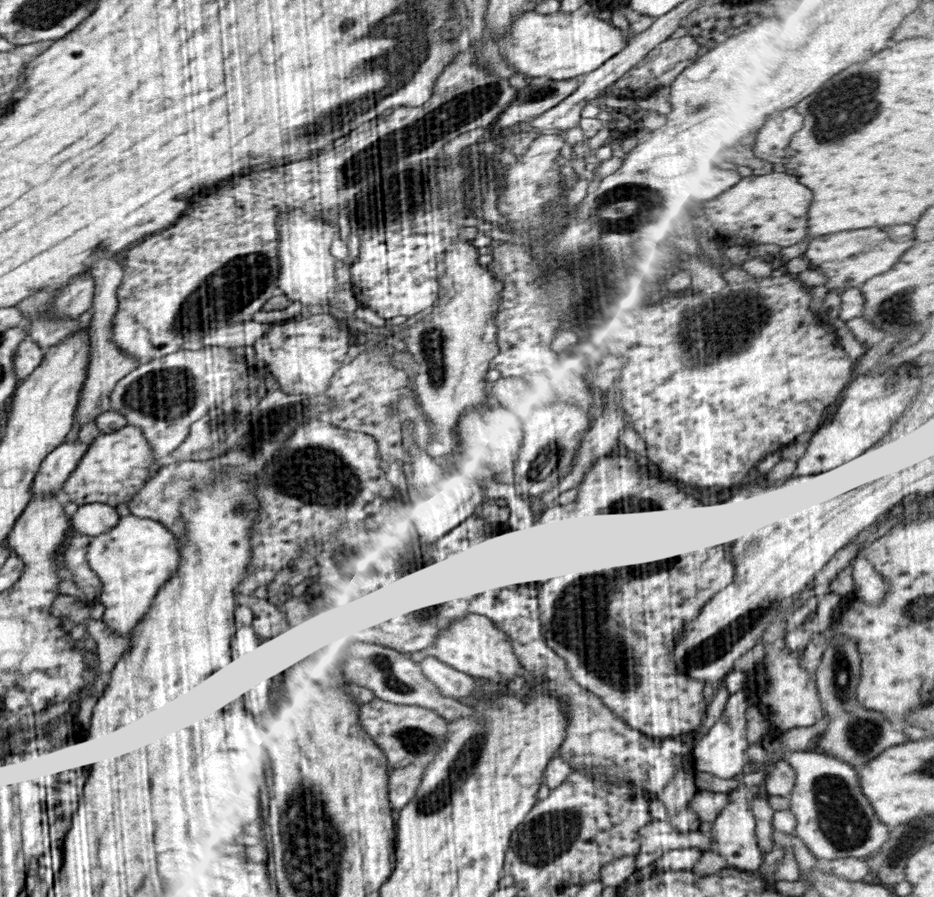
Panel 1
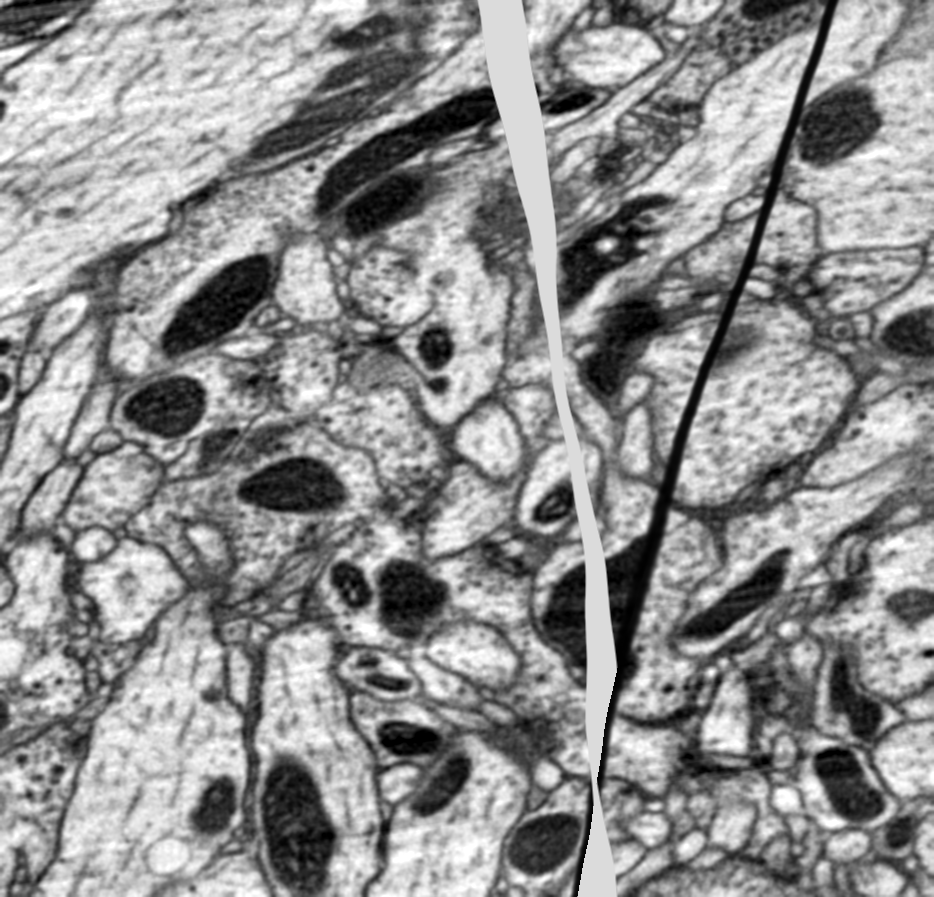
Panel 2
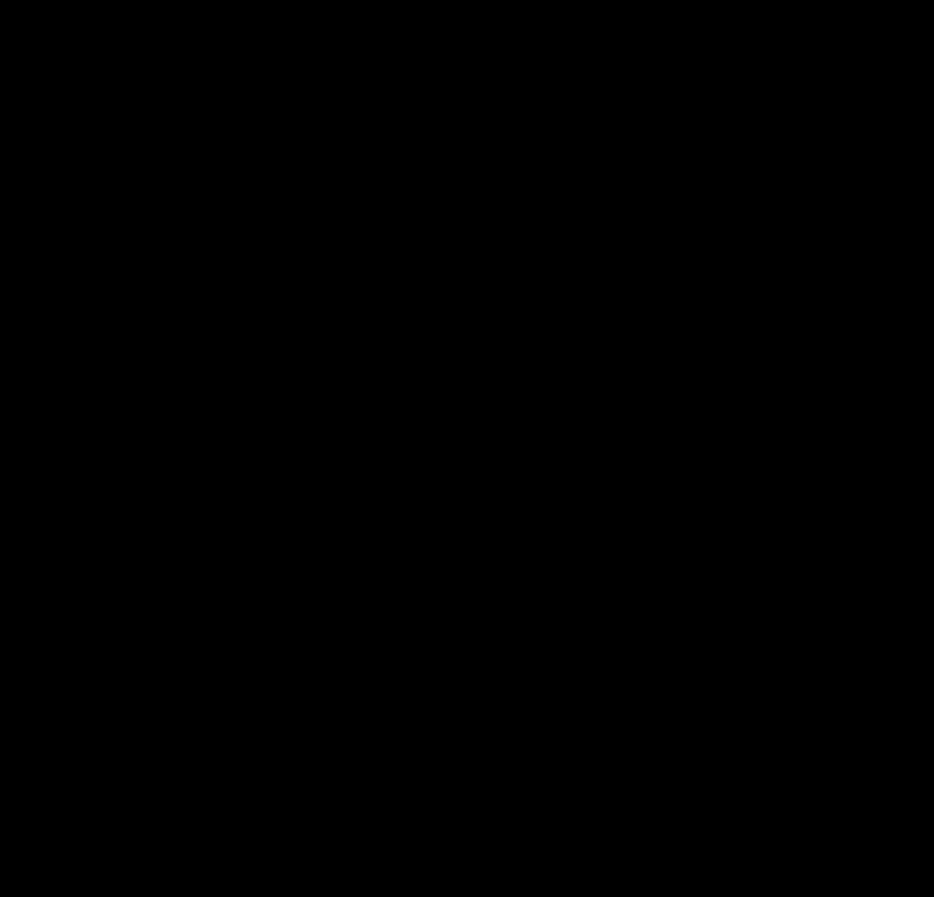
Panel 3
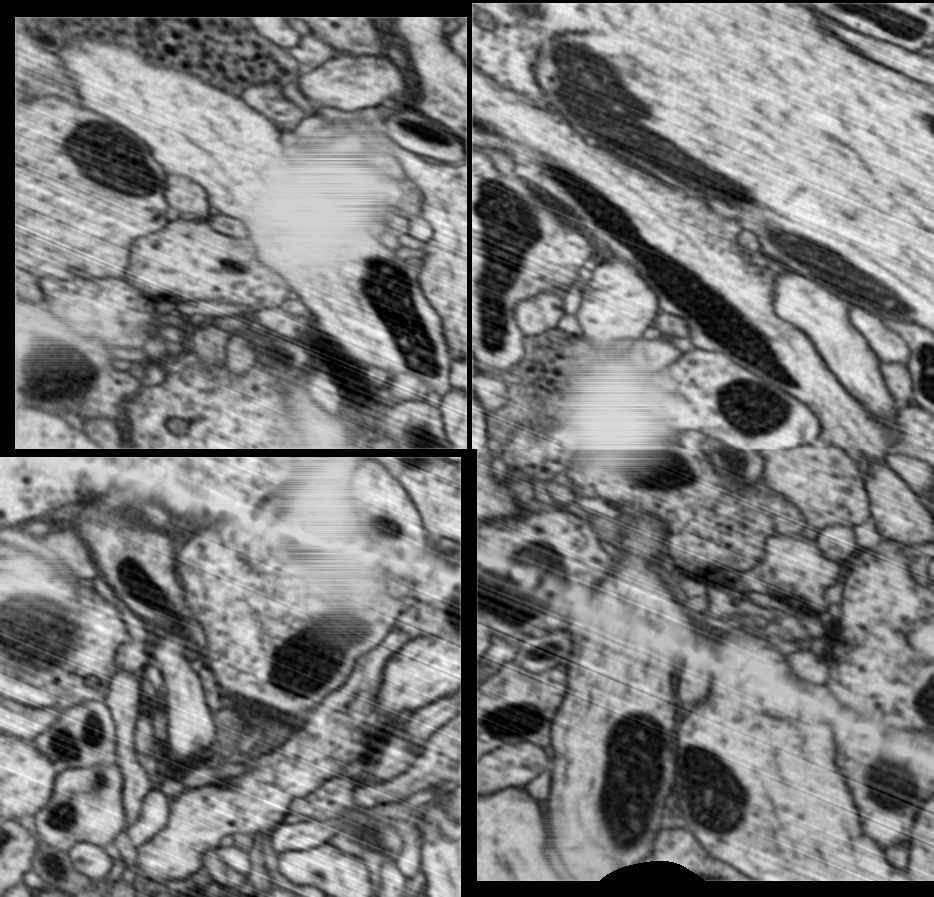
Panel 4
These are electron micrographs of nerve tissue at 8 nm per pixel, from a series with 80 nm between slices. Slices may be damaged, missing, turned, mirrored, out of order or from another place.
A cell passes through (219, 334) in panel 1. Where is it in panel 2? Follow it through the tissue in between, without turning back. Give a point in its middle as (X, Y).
(255, 344)

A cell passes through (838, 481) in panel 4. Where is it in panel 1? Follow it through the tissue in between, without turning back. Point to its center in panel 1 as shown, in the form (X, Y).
(117, 466)

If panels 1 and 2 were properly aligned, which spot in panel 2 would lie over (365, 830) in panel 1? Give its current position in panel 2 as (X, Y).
(351, 825)

